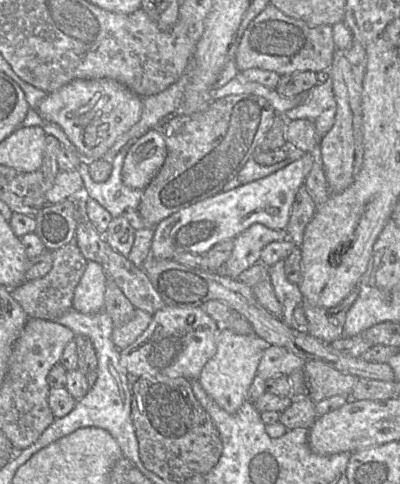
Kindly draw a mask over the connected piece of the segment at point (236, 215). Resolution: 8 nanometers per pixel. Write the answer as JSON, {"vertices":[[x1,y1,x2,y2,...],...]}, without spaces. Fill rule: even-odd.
{"vertices":[[303,153,286,167,229,191,219,192,161,220,154,228,150,256,172,259,182,252,204,255,214,244,235,238,252,224,283,230,288,225,298,189,317,160,317,154]]}

